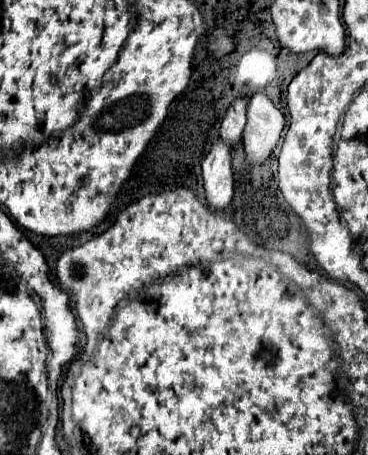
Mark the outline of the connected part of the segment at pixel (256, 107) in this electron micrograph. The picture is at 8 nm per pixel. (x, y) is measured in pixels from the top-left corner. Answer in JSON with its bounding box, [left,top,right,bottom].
[244,94,286,166]

